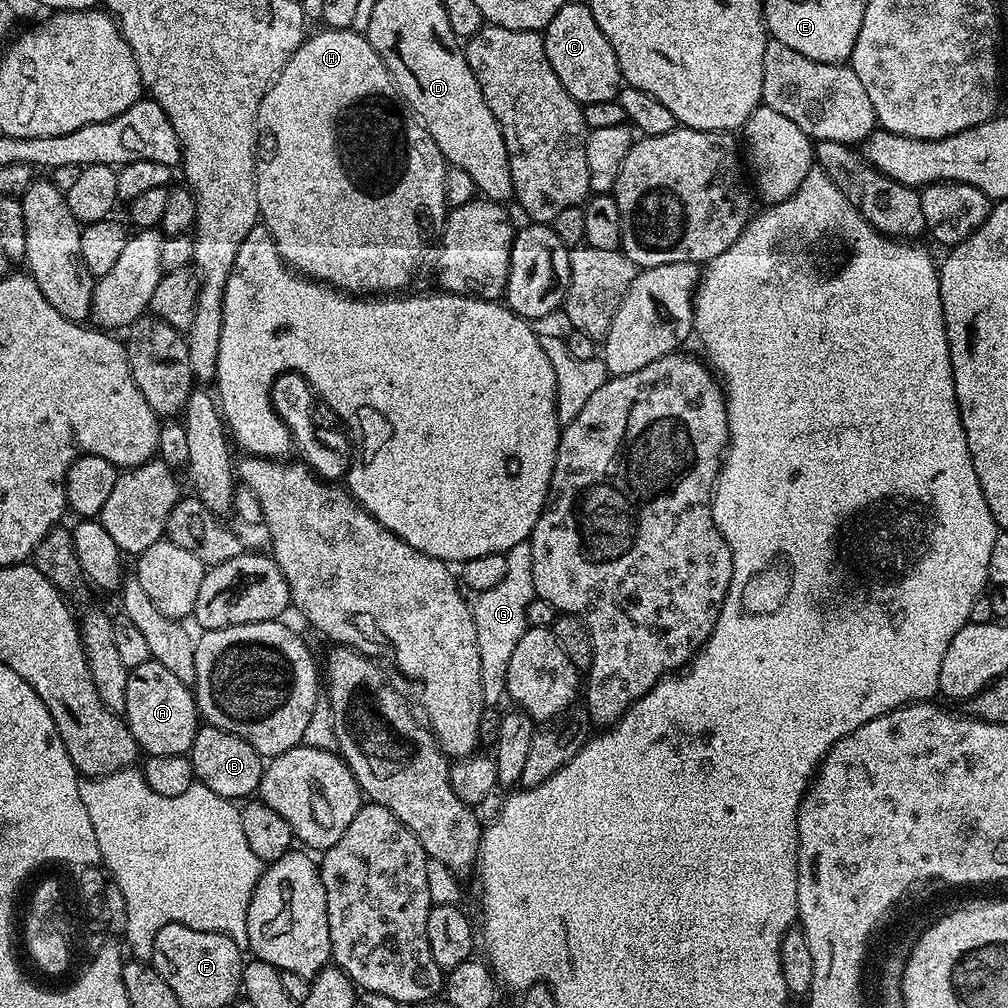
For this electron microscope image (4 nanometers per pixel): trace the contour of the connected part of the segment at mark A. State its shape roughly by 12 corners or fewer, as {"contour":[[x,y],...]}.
{"contour":[[150,659],[131,669],[122,713],[152,758],[191,753],[193,689]]}

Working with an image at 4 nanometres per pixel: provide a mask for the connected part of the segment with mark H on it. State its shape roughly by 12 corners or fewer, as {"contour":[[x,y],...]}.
{"contour":[[309,35],[256,115],[287,267],[400,294],[446,163],[367,35]]}

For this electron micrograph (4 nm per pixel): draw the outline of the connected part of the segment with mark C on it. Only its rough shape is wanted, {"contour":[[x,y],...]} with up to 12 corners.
{"contour":[[587,3],[542,35],[558,82],[578,103],[619,97],[622,77]]}

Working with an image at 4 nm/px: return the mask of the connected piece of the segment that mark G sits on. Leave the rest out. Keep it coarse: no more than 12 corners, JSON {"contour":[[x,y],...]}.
{"contour":[[531,543],[506,553],[506,578],[475,597],[485,705],[505,699],[506,670],[534,590]]}

